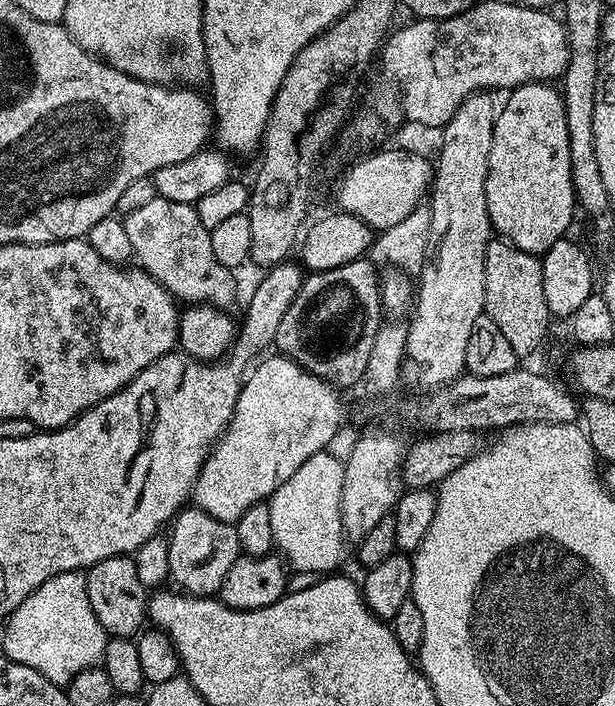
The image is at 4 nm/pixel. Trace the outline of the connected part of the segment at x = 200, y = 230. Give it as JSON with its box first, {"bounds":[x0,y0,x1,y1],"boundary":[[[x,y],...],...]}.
{"bounds":[123,196,236,309],"boundary":[[[157,196],[147,206],[127,213],[123,217],[126,235],[130,237],[130,246],[135,263],[144,271],[149,272],[177,301],[185,305],[210,304],[214,308],[231,309],[236,300],[236,280],[233,269],[222,266],[218,258],[214,258],[214,249],[210,246],[210,230],[202,226],[195,207],[182,202],[170,202],[166,198]]]}

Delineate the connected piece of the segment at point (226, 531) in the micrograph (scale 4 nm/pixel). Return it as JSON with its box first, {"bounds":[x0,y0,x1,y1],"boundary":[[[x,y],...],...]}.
{"bounds":[166,506,242,597],"boundary":[[[188,506],[171,521],[171,528],[172,533],[167,533],[166,536],[168,542],[168,570],[171,579],[173,581],[176,579],[181,584],[179,587],[185,593],[193,596],[211,597],[213,594],[219,593],[222,582],[230,571],[230,566],[234,566],[236,559],[242,555],[235,523],[219,520],[210,514],[206,514],[200,508]]]}

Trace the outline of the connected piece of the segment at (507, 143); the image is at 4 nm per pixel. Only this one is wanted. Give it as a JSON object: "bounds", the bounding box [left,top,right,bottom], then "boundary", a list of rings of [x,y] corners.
{"bounds":[486,82,578,254],"boundary":[[[529,82],[521,84],[518,88],[513,88],[507,93],[508,101],[502,104],[497,111],[494,122],[494,134],[490,142],[490,166],[486,174],[486,210],[492,223],[492,231],[497,237],[503,238],[508,243],[513,244],[518,250],[526,250],[543,254],[554,246],[554,242],[565,239],[568,227],[572,224],[572,215],[577,215],[578,201],[576,191],[572,185],[572,175],[570,174],[570,134],[566,130],[566,110],[564,109],[564,98],[559,91],[552,89],[553,85],[548,82]]]}

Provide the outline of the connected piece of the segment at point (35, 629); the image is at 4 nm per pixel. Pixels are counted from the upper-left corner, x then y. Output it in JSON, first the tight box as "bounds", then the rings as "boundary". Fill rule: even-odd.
{"bounds":[3,571,102,686],"boundary":[[[83,571],[60,572],[54,578],[42,582],[34,594],[14,609],[6,621],[8,629],[4,632],[3,655],[9,656],[22,666],[30,666],[30,670],[38,670],[51,684],[67,686],[82,668],[94,668],[98,664],[98,644],[96,639],[102,636],[98,618],[94,618],[94,610],[90,606],[90,594],[86,590],[87,575]]]}

